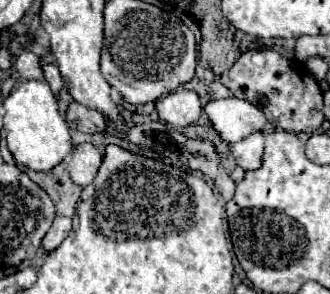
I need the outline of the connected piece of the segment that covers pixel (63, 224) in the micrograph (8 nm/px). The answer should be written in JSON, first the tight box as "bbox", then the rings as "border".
{"bbox":[42,215,72,251],"border":[[[56,215],[50,231],[48,231],[46,237],[42,239],[42,247],[44,247],[46,251],[54,251],[56,247],[60,247],[60,243],[68,237],[70,231],[72,231],[72,219],[70,219],[70,217]]]}

